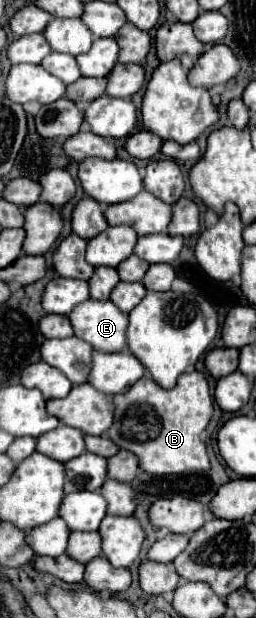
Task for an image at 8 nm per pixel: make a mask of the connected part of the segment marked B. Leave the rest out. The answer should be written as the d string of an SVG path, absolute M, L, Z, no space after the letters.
M183 373L169 391L159 387L153 379L143 377L127 393L117 395L117 399L115 421L107 435L121 449L135 453L143 471L151 475L169 475L211 469L201 433L213 417L213 399L203 373Z

